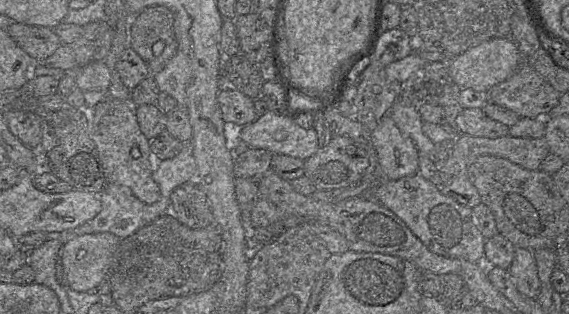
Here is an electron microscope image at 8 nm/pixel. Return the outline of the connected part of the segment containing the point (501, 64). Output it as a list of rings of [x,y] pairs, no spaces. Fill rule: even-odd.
[[[510,37],[493,38],[469,48],[456,57],[449,67],[449,73],[461,89],[473,89],[487,94],[492,87],[509,78],[522,62],[523,56]]]

